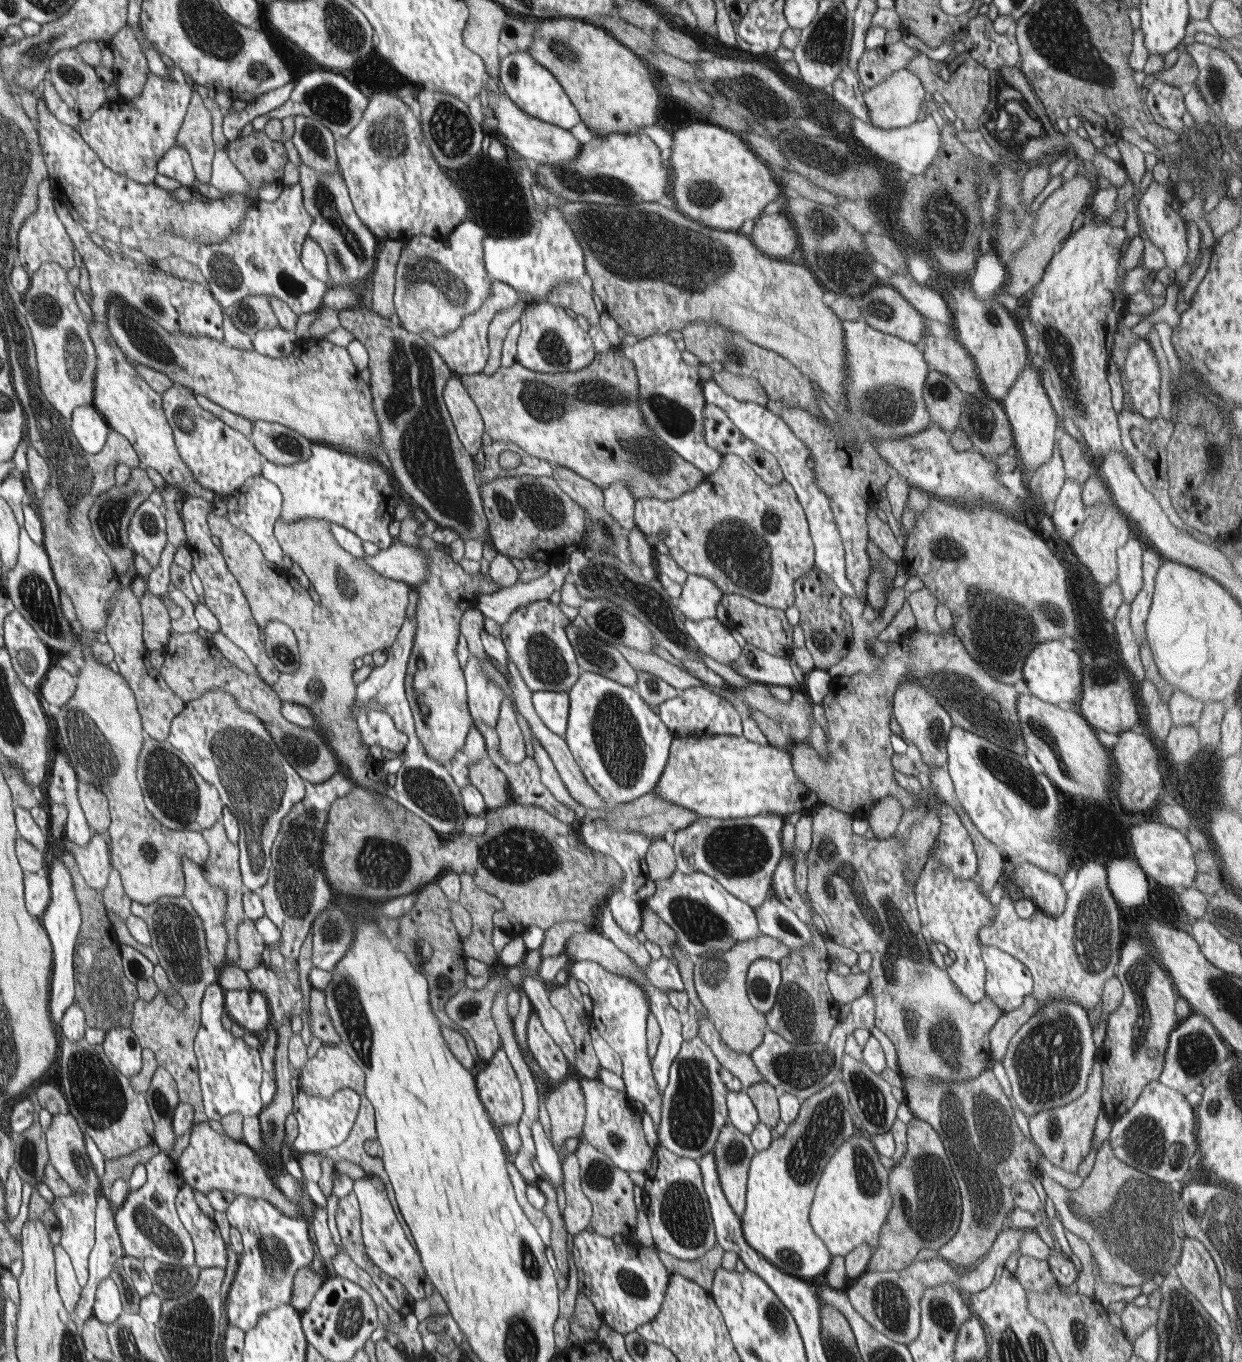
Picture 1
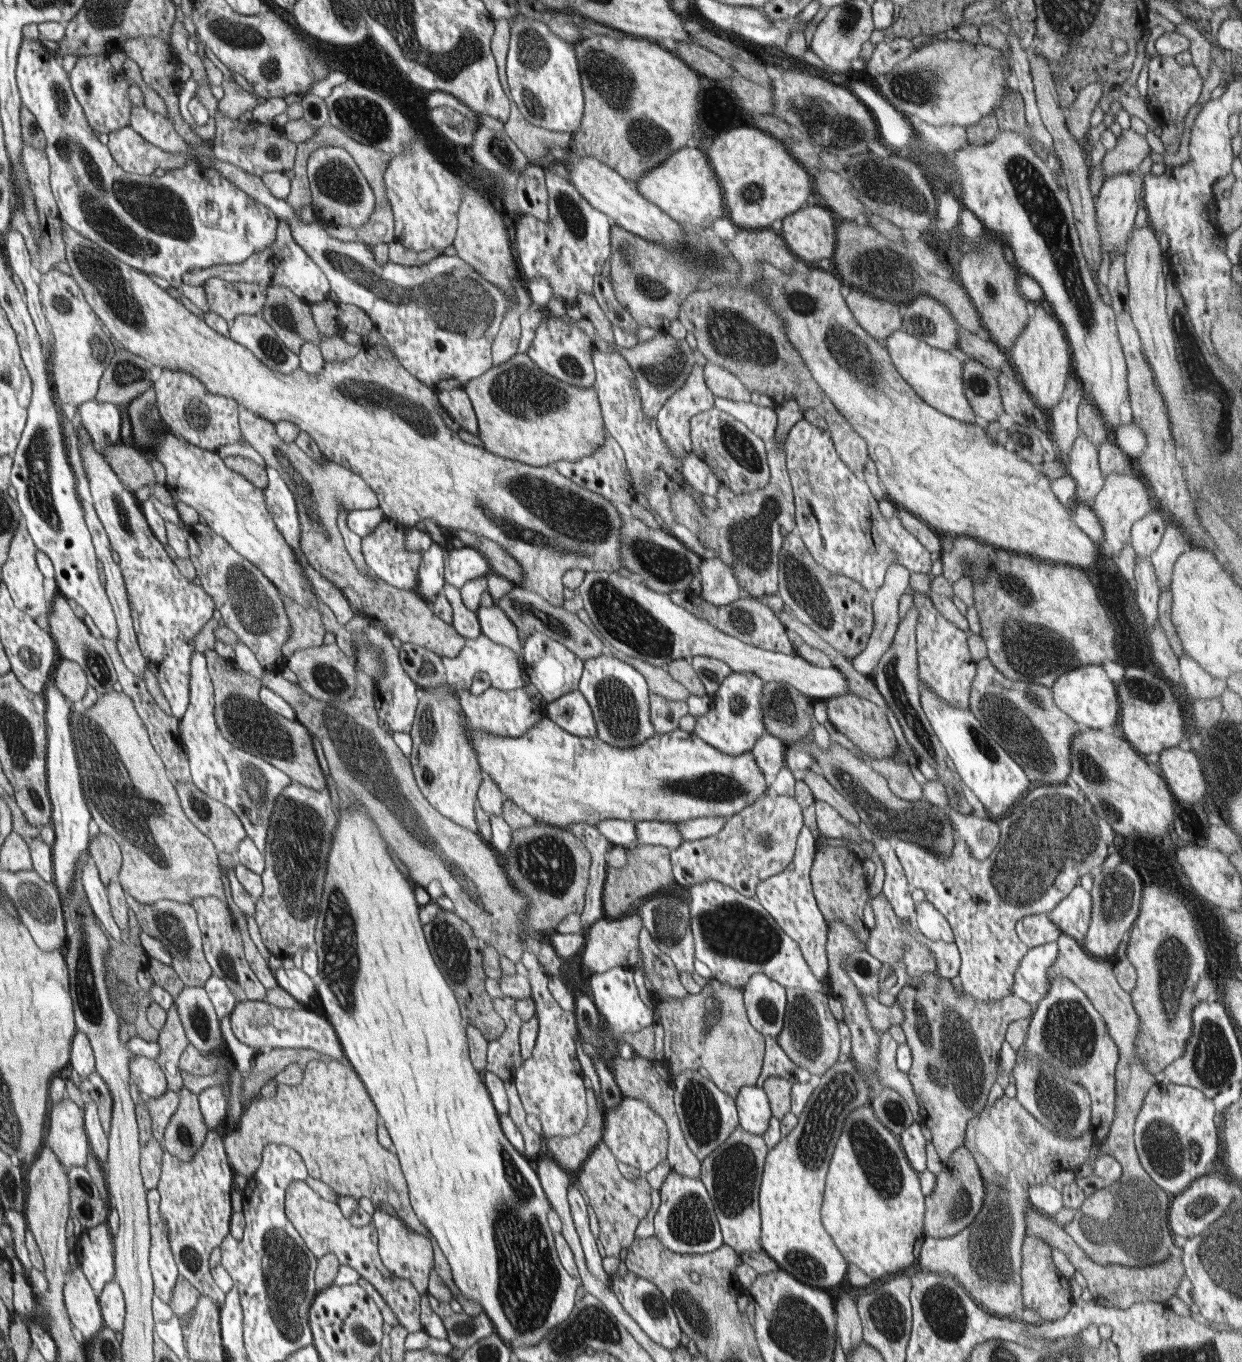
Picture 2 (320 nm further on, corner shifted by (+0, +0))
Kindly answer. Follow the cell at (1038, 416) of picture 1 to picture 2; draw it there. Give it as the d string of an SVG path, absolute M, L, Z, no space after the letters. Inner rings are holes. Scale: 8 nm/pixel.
M1034 302L1031 306L1028 322L1023 332L1016 337L1008 357L1034 402L1050 413L1063 395L1067 378L1072 375L1071 348L1061 322L1045 310L1040 302Z

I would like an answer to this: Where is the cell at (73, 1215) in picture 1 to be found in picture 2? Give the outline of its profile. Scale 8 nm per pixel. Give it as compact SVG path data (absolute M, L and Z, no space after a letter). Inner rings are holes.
M107 1221L85 1229L80 1238L74 1241L73 1250L78 1265L94 1288L96 1296L99 1296L106 1283L112 1281L115 1275L113 1237Z

